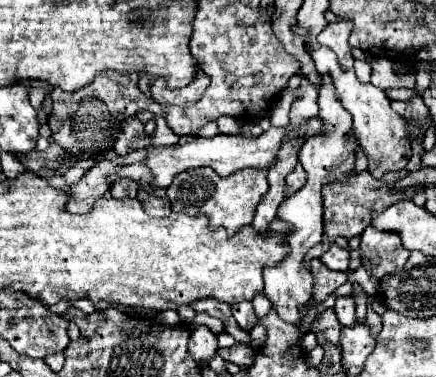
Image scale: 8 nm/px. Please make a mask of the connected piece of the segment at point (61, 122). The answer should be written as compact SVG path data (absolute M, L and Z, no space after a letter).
M103 73L93 83L73 93L65 93L63 89L53 87L51 91L53 107L51 107L47 125L51 129L51 139L69 153L69 159L67 159L69 165L83 161L87 157L95 159L97 155L111 151L119 135L119 123L123 123L123 119L135 115L137 111L145 109L165 117L165 105L147 97L137 87L137 81L139 81L137 73L125 73L125 75Z

